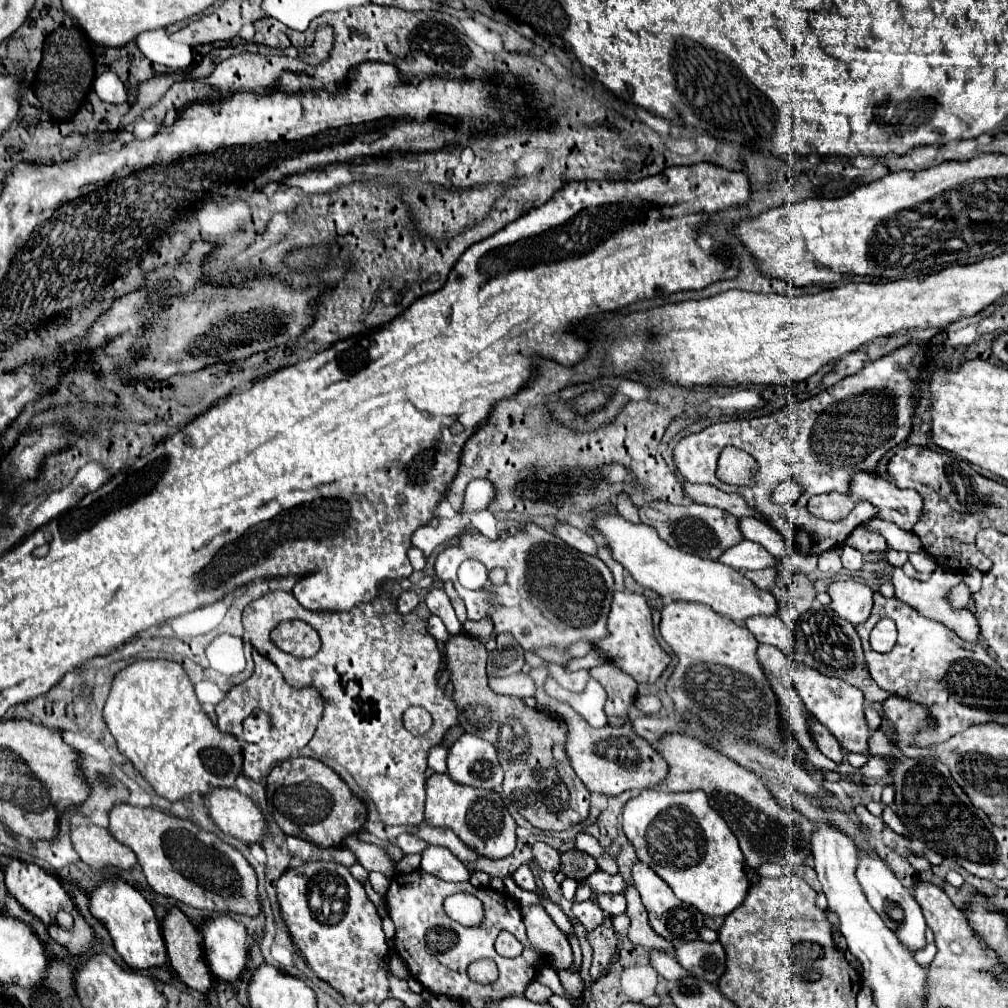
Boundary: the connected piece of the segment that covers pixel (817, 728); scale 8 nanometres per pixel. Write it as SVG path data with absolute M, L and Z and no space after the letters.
M813 719L813 737L817 741L817 747L819 751L829 757L831 761L835 763L841 763L843 761L843 751L841 751L841 745L837 743L837 739L833 739L833 735L829 735L829 731L825 731L825 727L821 727L821 723L817 723Z

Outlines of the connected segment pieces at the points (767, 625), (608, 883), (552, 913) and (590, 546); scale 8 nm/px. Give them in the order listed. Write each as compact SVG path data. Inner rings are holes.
M761 615L761 617L751 617L745 621L747 629L755 635L757 643L763 645L773 645L777 649L781 649L789 661L795 659L795 651L793 651L793 635L789 625L779 617L779 615Z
M595 871L593 875L587 877L587 883L591 885L591 889L597 895L601 895L601 893L625 893L625 887L627 887L621 873L609 875L605 871Z
M541 897L541 903L545 905L545 909L547 909L549 917L555 921L555 925L557 925L563 933L573 933L573 927L571 927L571 923L569 923L567 915L561 911L561 907L559 907L559 905L555 905L555 903L553 903L551 899L547 899L547 897Z
M567 523L559 525L559 527L555 529L555 535L561 537L567 545L575 547L577 551L581 551L581 553L585 553L585 555L597 555L597 543L595 543L587 533L579 531L579 529L575 529L575 527L567 525Z

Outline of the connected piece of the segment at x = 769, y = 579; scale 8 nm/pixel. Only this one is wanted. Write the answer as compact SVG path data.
M779 567L777 569L765 569L765 571L745 571L747 579L751 579L757 587L769 589L769 591L773 589L777 575L779 575Z

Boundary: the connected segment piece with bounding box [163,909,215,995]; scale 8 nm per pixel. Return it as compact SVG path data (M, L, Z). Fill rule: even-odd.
M173 909L165 917L163 939L167 945L169 963L177 971L179 979L189 989L207 995L215 981L201 951L201 933L179 909Z

